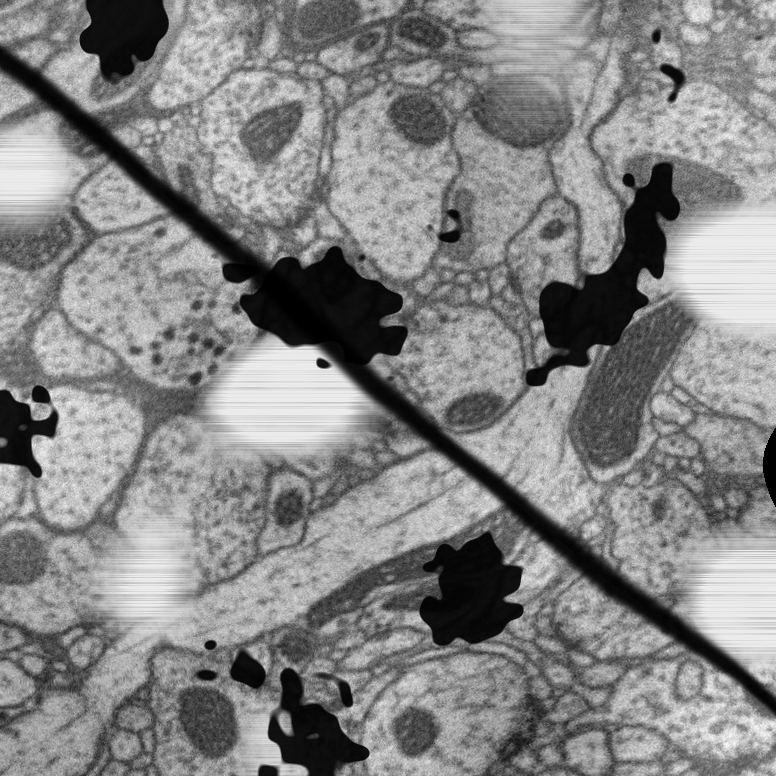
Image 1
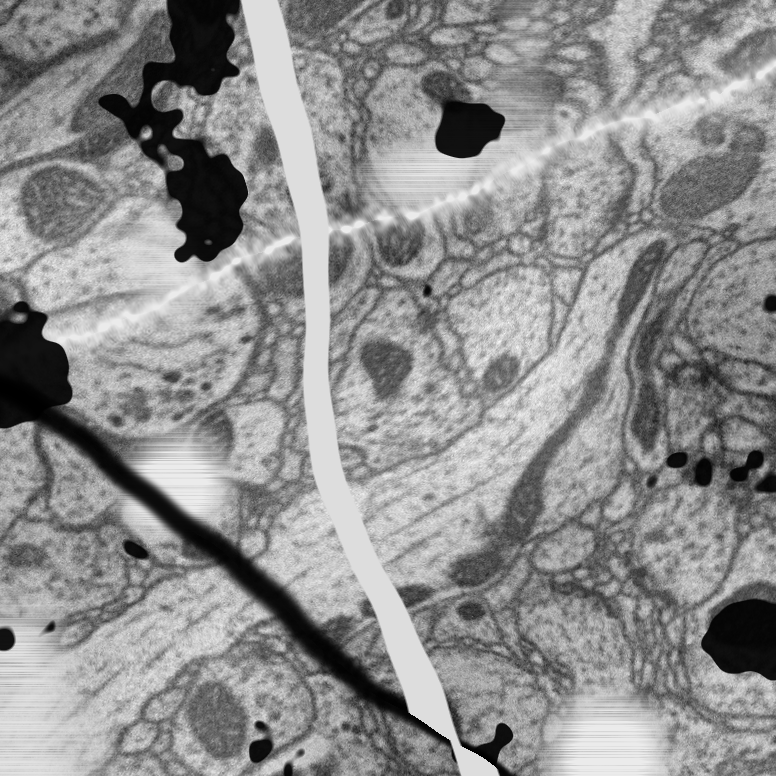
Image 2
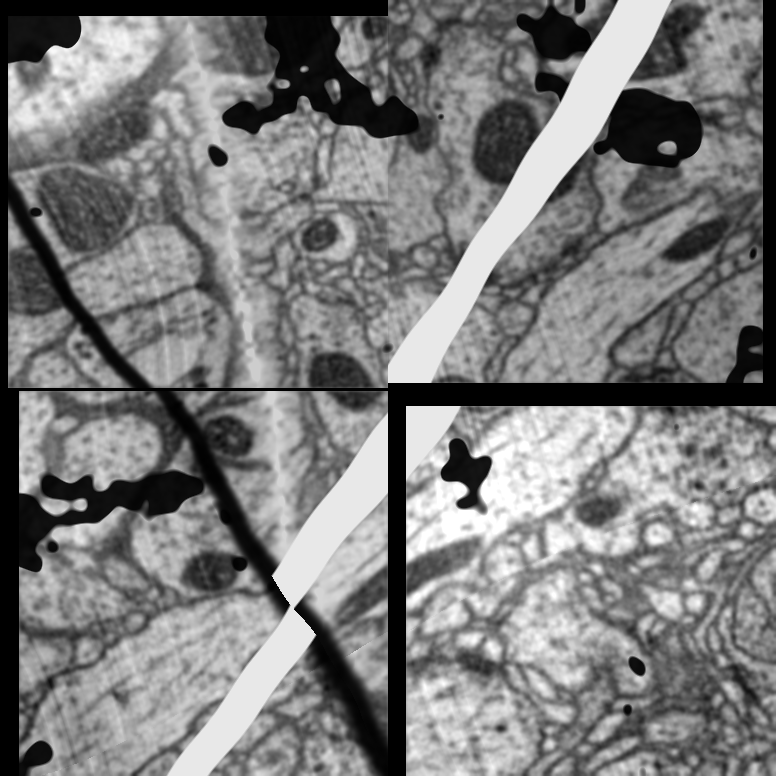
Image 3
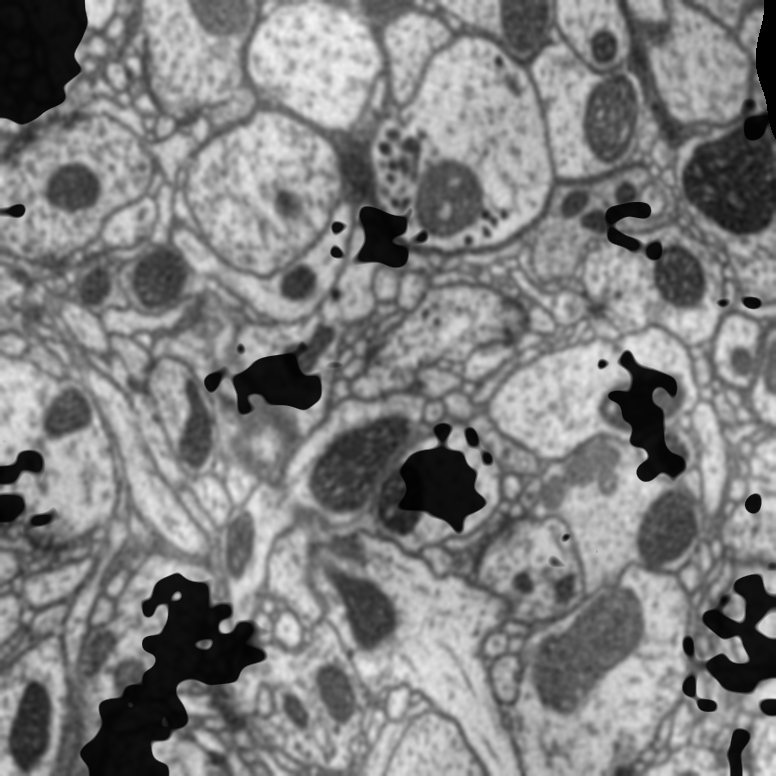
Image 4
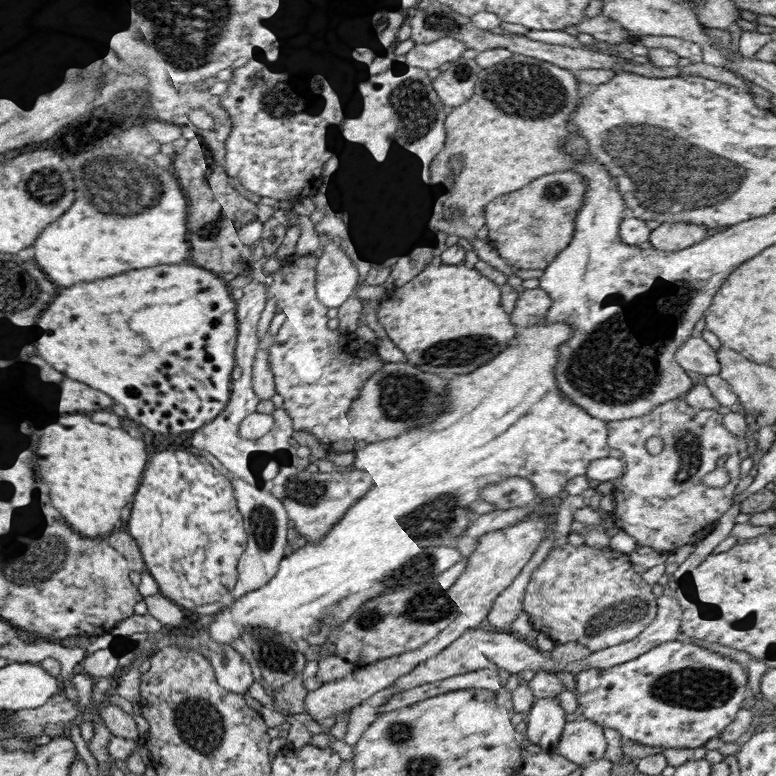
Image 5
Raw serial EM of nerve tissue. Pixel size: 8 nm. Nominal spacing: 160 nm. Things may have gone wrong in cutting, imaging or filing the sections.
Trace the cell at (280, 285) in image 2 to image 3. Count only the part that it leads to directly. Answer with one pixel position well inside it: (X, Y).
(260, 241)

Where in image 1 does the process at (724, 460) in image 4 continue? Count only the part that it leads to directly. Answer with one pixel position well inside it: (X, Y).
(419, 73)

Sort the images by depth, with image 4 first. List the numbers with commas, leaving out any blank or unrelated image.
4, 5, 1, 2, 3

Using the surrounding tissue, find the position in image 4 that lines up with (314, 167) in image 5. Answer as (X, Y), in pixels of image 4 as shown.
(606, 311)

